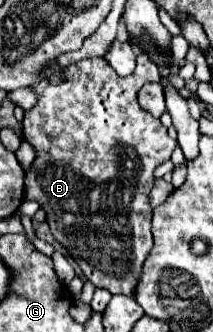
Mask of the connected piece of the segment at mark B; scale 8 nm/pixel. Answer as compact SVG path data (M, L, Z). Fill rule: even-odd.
M141 50L141 54L137 56L137 68L131 76L117 76L115 70L103 60L103 58L85 58L79 60L67 68L61 68L57 64L57 60L51 60L51 64L47 64L47 68L43 68L43 72L39 74L39 84L33 84L33 92L37 94L37 104L25 112L23 118L23 134L25 138L31 142L31 146L35 148L37 158L33 160L31 168L25 172L25 200L35 200L41 204L41 208L47 214L47 222L51 226L51 234L55 236L55 240L73 256L73 260L79 264L79 268L83 270L85 278L95 284L97 288L105 288L111 294L125 294L125 296L135 296L135 284L139 284L139 276L143 272L143 260L149 256L151 248L153 248L153 236L151 236L151 204L149 204L149 192L153 188L153 170L171 158L171 152L177 146L177 140L169 138L167 128L161 124L159 118L153 118L149 112L145 112L139 104L137 104L137 92L141 90L143 84L147 82L161 82L161 68L151 60L151 54L147 50ZM49 76L59 76L59 82L51 82Z

